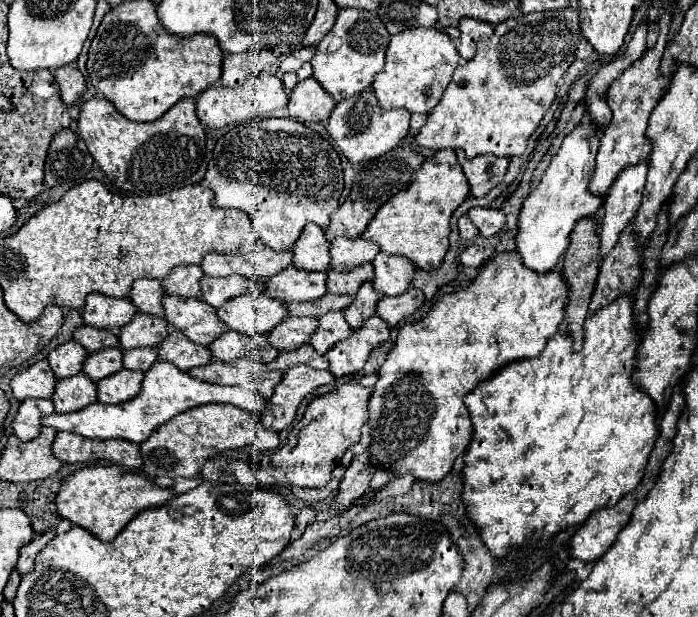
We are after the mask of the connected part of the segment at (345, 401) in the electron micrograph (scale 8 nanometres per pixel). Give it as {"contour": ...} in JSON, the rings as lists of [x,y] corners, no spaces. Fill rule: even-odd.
{"contour":[[[356,381],[344,383],[340,389],[316,397],[304,417],[294,425],[288,443],[272,453],[251,456],[250,465],[262,485],[298,485],[324,487],[330,471],[340,463],[344,451],[360,441],[360,429],[368,421],[368,389]]]}

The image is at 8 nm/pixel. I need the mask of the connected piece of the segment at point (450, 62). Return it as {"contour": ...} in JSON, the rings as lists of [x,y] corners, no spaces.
{"contour":[[[434,27],[400,31],[398,35],[390,37],[384,69],[376,73],[372,89],[380,107],[384,109],[408,109],[410,113],[430,113],[438,105],[458,65],[460,55],[456,51],[456,45],[444,31],[438,31]]]}

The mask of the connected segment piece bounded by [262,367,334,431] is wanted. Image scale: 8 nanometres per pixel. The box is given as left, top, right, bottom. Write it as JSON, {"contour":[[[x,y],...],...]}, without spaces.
{"contour":[[[290,367],[282,381],[276,385],[276,393],[268,401],[268,409],[262,415],[262,425],[272,431],[286,429],[294,419],[300,403],[318,387],[334,383],[330,371],[318,371],[312,367]]]}

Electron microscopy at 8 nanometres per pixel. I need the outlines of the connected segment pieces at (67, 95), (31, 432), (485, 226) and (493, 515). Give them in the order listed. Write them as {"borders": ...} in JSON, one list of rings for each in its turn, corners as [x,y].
{"borders":[[[[64,65],[64,67],[60,67],[60,69],[54,71],[54,77],[56,77],[56,83],[60,87],[62,101],[68,107],[74,105],[74,103],[78,103],[80,95],[86,91],[84,75],[74,65]]],[[[26,399],[22,401],[18,415],[12,423],[14,435],[18,435],[22,441],[32,441],[40,435],[42,429],[42,417],[48,417],[54,413],[52,399]]],[[[472,207],[468,211],[472,223],[480,229],[482,237],[492,237],[496,235],[504,223],[506,223],[506,215],[494,207]]],[[[630,297],[618,299],[616,303],[612,303],[612,307],[606,307],[604,311],[600,311],[600,315],[588,315],[586,327],[584,327],[584,347],[582,347],[580,353],[574,353],[568,335],[558,331],[546,343],[544,351],[538,357],[508,363],[498,373],[494,373],[494,377],[482,381],[472,393],[468,393],[464,397],[464,405],[470,411],[474,435],[472,435],[472,441],[470,441],[470,445],[464,453],[462,501],[468,509],[468,517],[472,519],[472,523],[476,525],[476,529],[480,533],[480,539],[484,541],[484,545],[490,549],[490,553],[496,559],[504,559],[504,555],[510,553],[512,545],[522,547],[524,541],[528,541],[536,533],[542,533],[544,537],[550,539],[550,537],[558,535],[562,529],[582,525],[592,511],[606,507],[608,501],[610,501],[610,507],[616,505],[616,501],[622,499],[622,495],[626,495],[628,491],[634,491],[638,487],[638,483],[640,483],[640,479],[644,477],[644,471],[646,471],[648,455],[650,455],[650,451],[656,443],[656,435],[658,435],[658,413],[656,413],[656,407],[654,407],[652,399],[648,399],[630,381],[630,373],[632,373],[638,343],[640,343],[640,337],[636,333],[634,321],[632,321],[632,299]]]]}

